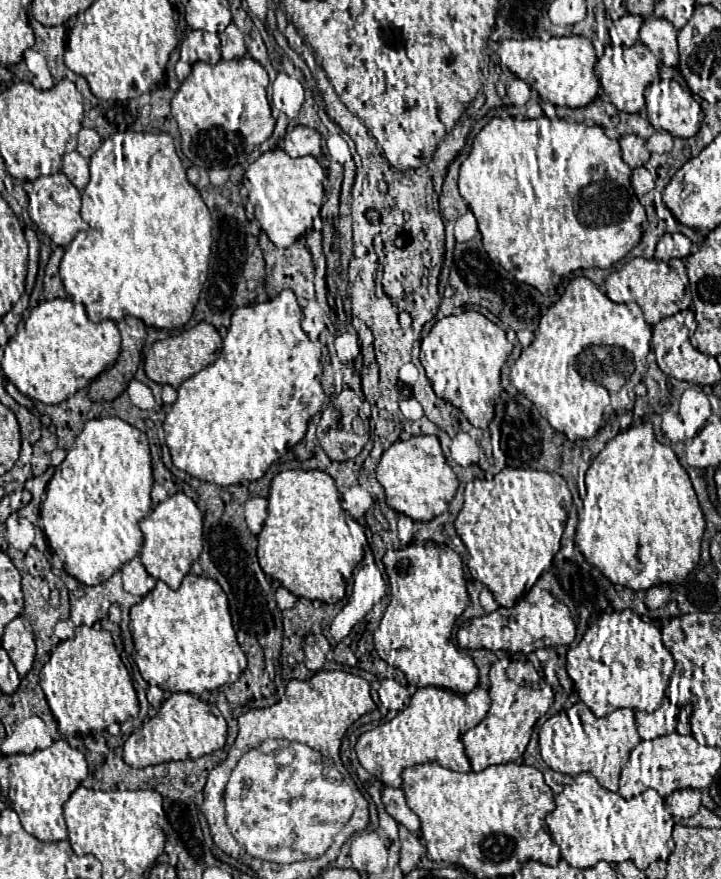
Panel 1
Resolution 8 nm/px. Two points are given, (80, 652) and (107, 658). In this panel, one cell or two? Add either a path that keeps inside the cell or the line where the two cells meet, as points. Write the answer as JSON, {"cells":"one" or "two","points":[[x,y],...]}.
{"cells":"one","points":[[92,660]]}

